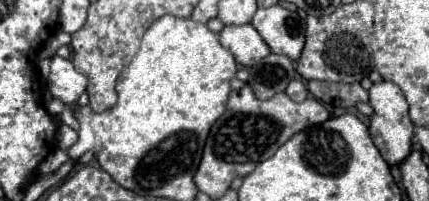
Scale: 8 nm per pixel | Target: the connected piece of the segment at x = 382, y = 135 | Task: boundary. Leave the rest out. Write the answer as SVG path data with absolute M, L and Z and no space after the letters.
M389 81L373 83L369 89L369 103L373 107L373 115L369 117L369 133L373 143L391 167L401 165L413 151L413 121L409 119L409 105L403 91Z

